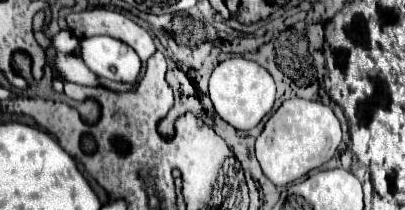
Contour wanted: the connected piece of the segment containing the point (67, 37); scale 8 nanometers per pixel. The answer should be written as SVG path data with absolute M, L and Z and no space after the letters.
M61 30L59 34L55 34L51 38L51 46L57 50L57 52L75 52L77 46L79 46L79 40L69 32L69 30Z

